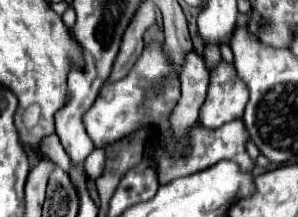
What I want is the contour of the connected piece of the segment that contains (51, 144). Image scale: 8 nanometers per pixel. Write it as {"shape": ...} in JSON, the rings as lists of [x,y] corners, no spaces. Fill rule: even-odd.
{"shape":[[[55,135],[47,137],[47,139],[43,141],[43,147],[45,147],[47,155],[49,155],[53,161],[57,161],[57,165],[61,165],[63,171],[69,171],[69,169],[73,167],[73,161],[69,161],[69,157],[67,157],[63,145],[59,143],[59,139],[57,139]]]}

